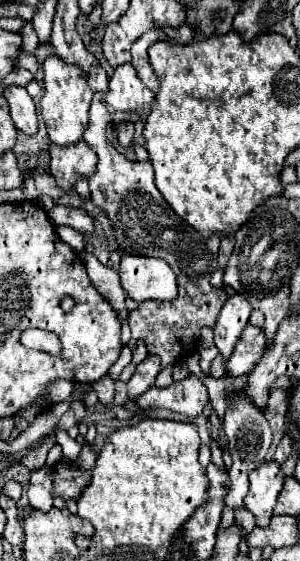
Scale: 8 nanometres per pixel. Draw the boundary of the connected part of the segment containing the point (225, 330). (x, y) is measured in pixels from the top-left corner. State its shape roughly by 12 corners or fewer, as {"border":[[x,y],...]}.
{"border":[[234,293],[214,325],[214,341],[224,361],[232,355],[252,307]]}

